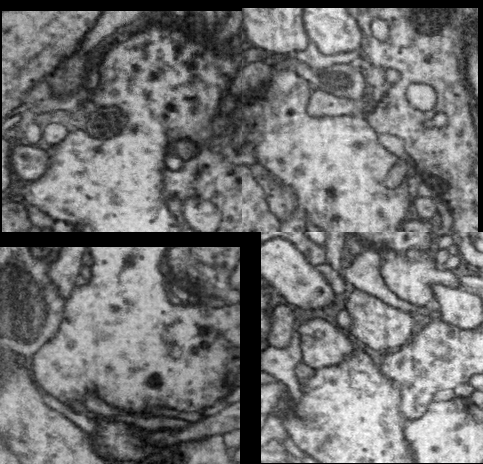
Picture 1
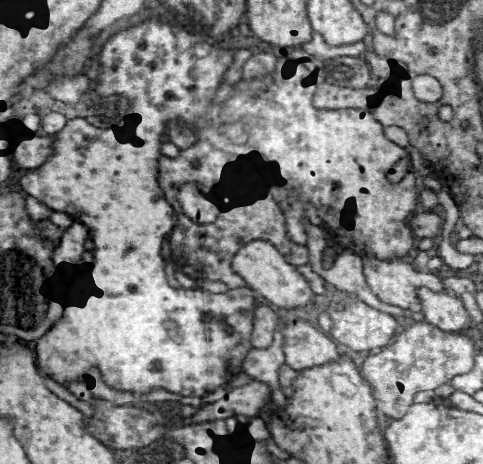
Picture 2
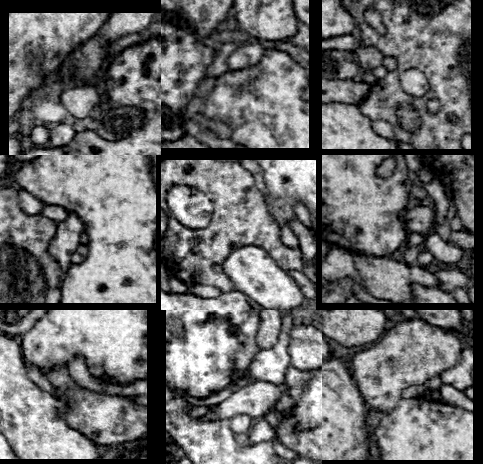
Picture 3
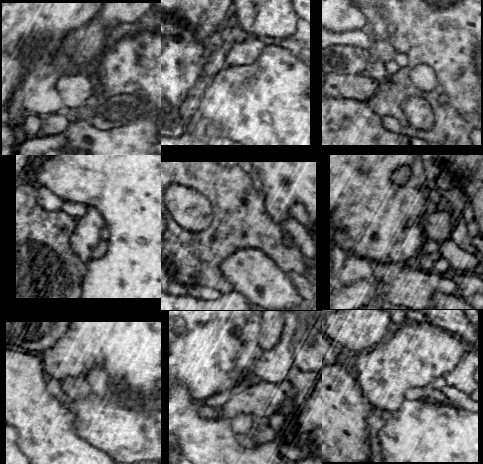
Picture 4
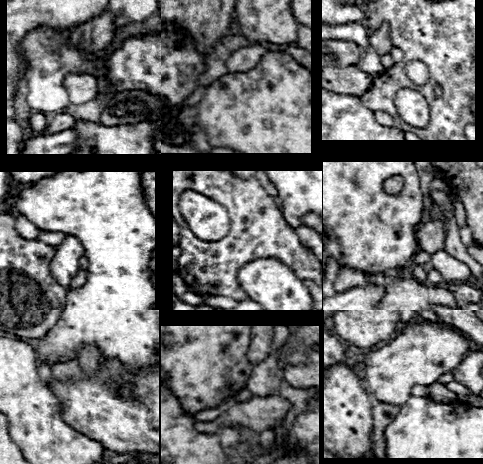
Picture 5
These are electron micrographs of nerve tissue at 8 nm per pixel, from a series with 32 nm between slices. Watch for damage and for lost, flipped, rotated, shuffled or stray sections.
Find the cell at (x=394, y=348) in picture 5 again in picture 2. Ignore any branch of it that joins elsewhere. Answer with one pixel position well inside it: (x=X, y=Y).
(x=424, y=358)

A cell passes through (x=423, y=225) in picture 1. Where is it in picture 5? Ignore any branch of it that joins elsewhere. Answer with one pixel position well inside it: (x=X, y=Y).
(x=430, y=235)

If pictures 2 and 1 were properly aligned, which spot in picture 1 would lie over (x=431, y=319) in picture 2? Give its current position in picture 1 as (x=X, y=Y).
(x=450, y=318)

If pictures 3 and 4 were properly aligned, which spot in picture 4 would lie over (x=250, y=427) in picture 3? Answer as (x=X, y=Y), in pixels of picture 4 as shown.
(x=252, y=428)

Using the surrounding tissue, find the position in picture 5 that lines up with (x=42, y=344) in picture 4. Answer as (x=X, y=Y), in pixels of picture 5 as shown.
(x=33, y=332)

